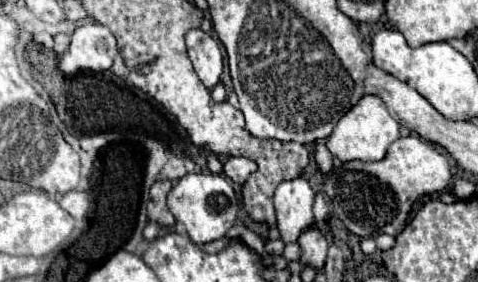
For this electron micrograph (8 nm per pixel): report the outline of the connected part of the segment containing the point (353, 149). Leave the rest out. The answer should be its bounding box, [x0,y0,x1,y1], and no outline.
[327,96,399,162]

